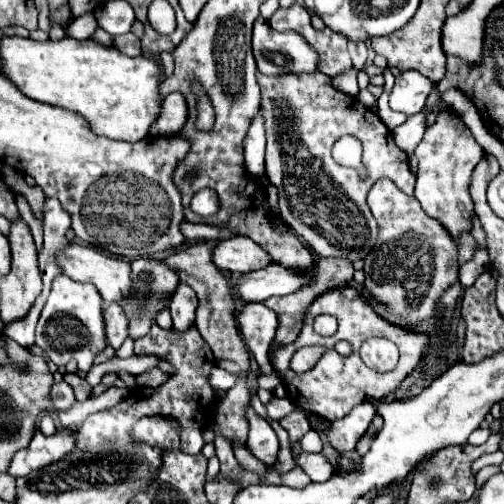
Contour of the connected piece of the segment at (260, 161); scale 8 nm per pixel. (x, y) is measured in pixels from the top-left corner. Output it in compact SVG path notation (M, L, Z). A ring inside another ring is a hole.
M261 113L251 123L249 133L247 133L247 143L243 145L245 145L247 169L255 177L263 177L265 175L265 129L263 129Z

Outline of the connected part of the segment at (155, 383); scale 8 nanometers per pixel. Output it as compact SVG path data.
M155 367L155 369L149 369L149 371L141 373L141 375L137 375L135 379L137 379L137 385L139 385L139 387L159 387L161 383L167 381L167 373L159 371L159 369Z

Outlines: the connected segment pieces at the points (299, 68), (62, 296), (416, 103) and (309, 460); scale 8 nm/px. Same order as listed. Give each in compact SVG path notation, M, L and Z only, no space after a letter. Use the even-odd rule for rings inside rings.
M257 17L255 25L253 25L253 55L257 61L257 69L265 75L283 75L283 73L317 73L319 71L319 53L311 47L311 43L307 43L307 39L303 35L299 35L297 31L273 31L267 21L263 17ZM267 51L279 51L283 53L289 63L285 67L277 67L269 57Z
M57 275L51 285L49 299L41 311L37 331L35 331L35 345L39 345L47 357L63 371L69 361L77 361L81 371L89 369L89 363L95 361L99 353L107 347L105 335L105 321L103 321L103 299L97 287L87 283L77 283L67 275Z
M403 71L395 77L395 87L389 97L389 105L395 111L403 111L409 117L425 109L425 101L433 91L433 81L419 71Z
M297 453L295 463L313 479L313 481L327 481L333 475L333 465L321 453Z

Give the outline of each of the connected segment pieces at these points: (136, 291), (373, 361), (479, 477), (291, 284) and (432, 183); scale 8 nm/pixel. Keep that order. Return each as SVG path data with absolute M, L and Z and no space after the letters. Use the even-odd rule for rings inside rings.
M135 259L131 261L131 295L127 299L121 301L121 307L129 319L129 337L133 341L145 337L151 331L151 323L155 323L155 317L159 315L159 311L163 311L167 307L167 295L171 291L175 291L175 287L179 285L179 277L175 271L167 269L165 263L157 261L157 259Z
M369 339L361 351L363 361L377 371L391 371L397 363L397 347L387 339Z
M486 466L484 468L482 468L476 475L476 490L475 493L473 495L473 499L475 501L478 500L479 497L479 489L481 487L481 485L483 485L485 483L485 481L487 481L487 479L489 479L489 477L493 476L494 473L499 473L500 472L500 466Z
M269 263L263 269L249 271L239 275L237 279L237 293L243 303L251 301L265 301L273 295L289 295L299 287L311 281L311 271L305 275L295 275L295 271L287 271L277 263Z
M449 109L439 111L437 121L425 129L423 139L415 149L415 157L419 161L415 197L427 215L439 219L447 231L451 231L453 239L457 239L459 233L471 229L473 201L469 195L469 181L471 171L483 159L483 155L485 151L475 143L469 127L457 113Z

